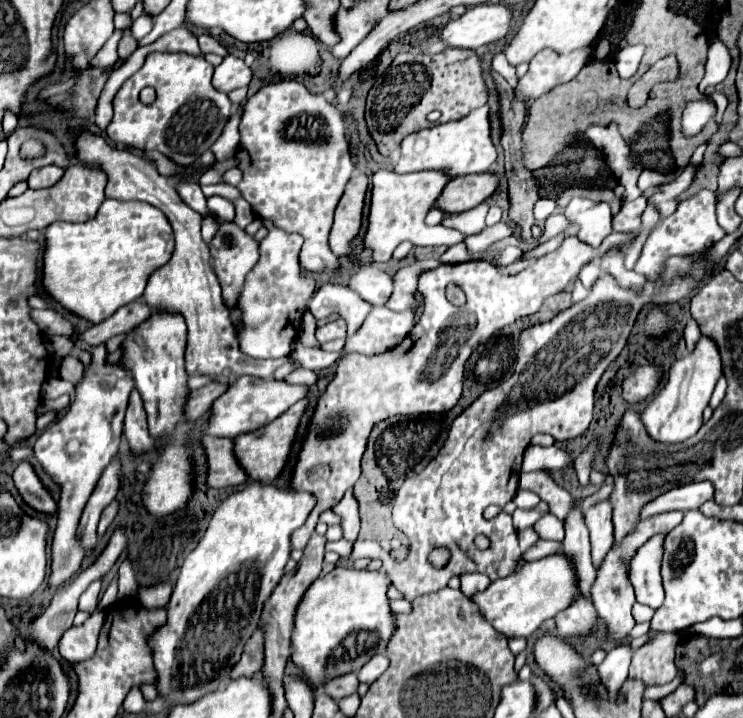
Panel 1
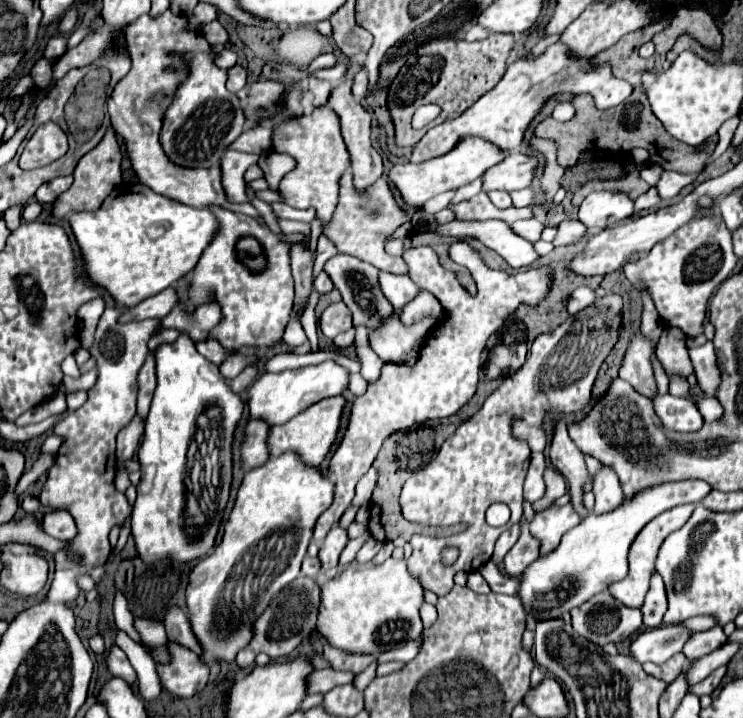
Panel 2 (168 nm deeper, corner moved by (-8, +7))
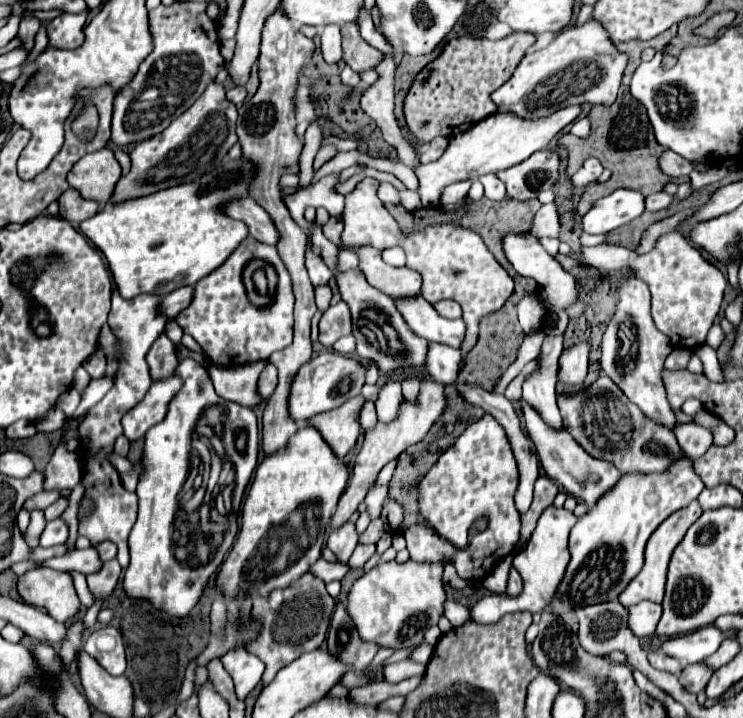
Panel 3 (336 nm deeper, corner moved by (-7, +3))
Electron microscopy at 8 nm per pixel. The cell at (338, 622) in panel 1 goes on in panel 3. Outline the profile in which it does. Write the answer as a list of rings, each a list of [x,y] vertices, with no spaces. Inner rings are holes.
[[[389,561],[379,563],[353,583],[347,597],[347,611],[357,625],[361,639],[375,641],[381,647],[403,649],[423,641],[423,633],[431,625],[437,625],[439,617],[443,615],[445,601],[447,591],[443,585],[443,561]]]

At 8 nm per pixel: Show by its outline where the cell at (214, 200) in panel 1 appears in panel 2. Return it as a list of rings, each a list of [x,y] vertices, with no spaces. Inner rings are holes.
[[[228,150],[222,157],[222,173],[224,173],[224,191],[228,193],[228,201],[250,201],[246,195],[244,171],[256,164],[260,155],[240,153]]]

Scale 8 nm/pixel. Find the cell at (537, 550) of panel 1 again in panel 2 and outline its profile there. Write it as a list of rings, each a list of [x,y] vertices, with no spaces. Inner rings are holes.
[[[524,517],[520,520],[520,537],[516,545],[504,557],[504,569],[508,575],[518,577],[526,569],[528,563],[538,559],[540,555],[540,541],[528,531],[528,521]]]

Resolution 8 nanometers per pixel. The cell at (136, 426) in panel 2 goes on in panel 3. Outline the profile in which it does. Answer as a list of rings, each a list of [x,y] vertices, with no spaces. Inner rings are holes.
[[[175,375],[167,377],[163,381],[153,381],[145,399],[123,417],[125,437],[129,441],[137,441],[139,437],[143,437],[147,433],[149,427],[163,421],[163,417],[167,413],[167,405],[175,397],[175,393],[179,393],[181,387],[183,387],[183,383]]]

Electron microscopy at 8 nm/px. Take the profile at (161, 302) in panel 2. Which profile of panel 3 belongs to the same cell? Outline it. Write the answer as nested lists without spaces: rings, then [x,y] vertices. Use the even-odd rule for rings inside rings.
[[[179,287],[173,293],[169,293],[167,297],[163,297],[161,301],[161,313],[169,319],[177,317],[189,303],[193,297],[193,287]]]

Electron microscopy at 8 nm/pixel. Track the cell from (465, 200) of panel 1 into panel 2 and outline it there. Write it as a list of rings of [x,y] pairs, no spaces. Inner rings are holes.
[[[510,153],[500,165],[488,169],[482,177],[482,191],[514,191],[526,189],[532,181],[538,161],[522,153]]]

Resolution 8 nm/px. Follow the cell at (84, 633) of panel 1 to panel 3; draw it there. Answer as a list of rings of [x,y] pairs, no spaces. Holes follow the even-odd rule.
[[[101,627],[89,633],[89,637],[83,643],[83,649],[97,659],[97,663],[111,673],[113,677],[123,675],[125,671],[125,647],[123,637],[115,627]]]

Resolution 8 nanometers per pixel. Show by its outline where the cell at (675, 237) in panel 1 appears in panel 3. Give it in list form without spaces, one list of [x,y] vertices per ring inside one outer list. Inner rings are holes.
[[[679,231],[661,237],[655,249],[645,255],[637,255],[635,251],[619,245],[583,247],[581,253],[589,265],[597,267],[603,273],[615,269],[631,269],[641,281],[649,285],[653,297],[653,321],[659,331],[669,337],[673,347],[693,349],[705,343],[705,337],[719,313],[727,279],[715,265],[705,261]]]

